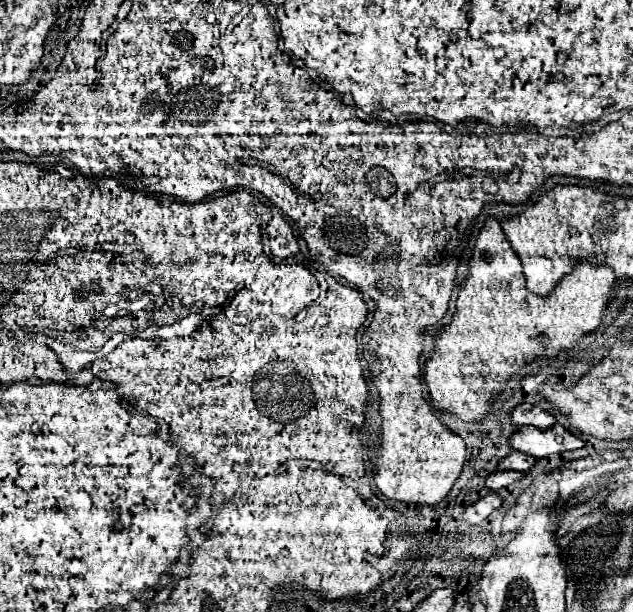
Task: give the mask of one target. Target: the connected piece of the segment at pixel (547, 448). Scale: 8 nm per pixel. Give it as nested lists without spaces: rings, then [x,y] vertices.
[[[555,423],[547,429],[523,425],[509,437],[509,445],[513,451],[521,451],[521,453],[527,453],[533,457],[545,457],[545,455],[555,455],[555,453],[579,449],[585,443],[581,439],[577,439],[565,427]]]

